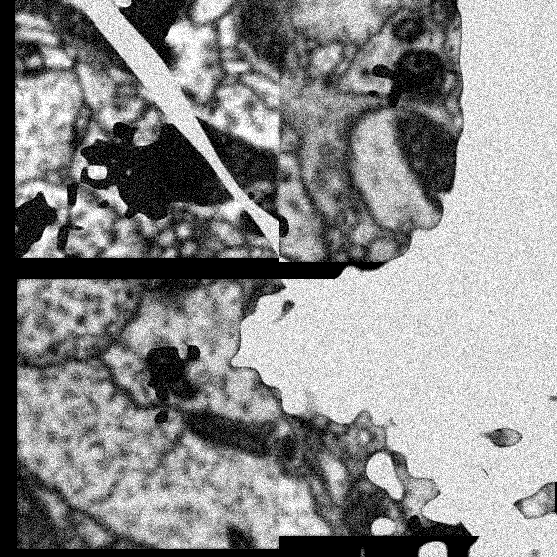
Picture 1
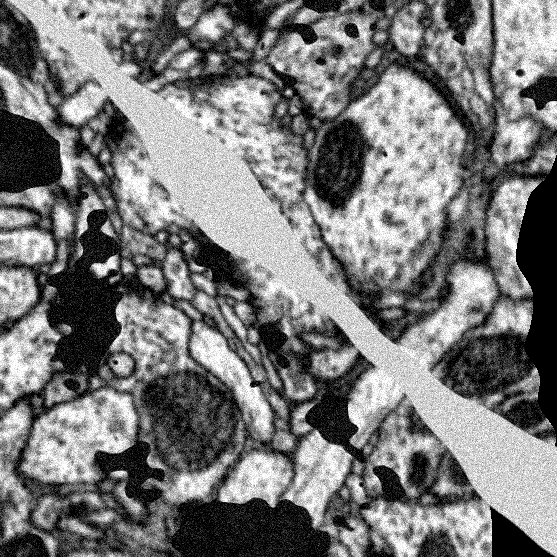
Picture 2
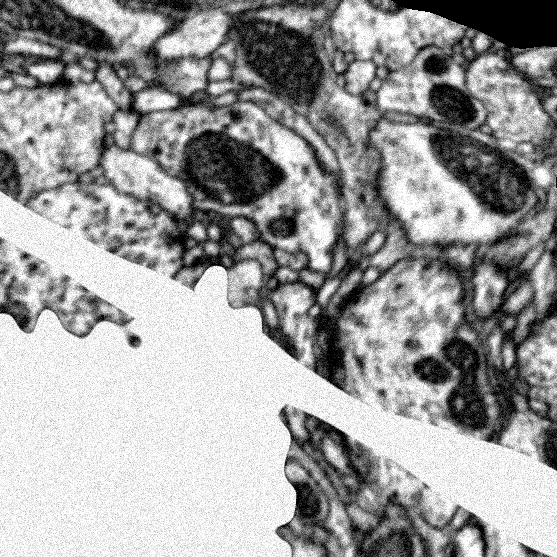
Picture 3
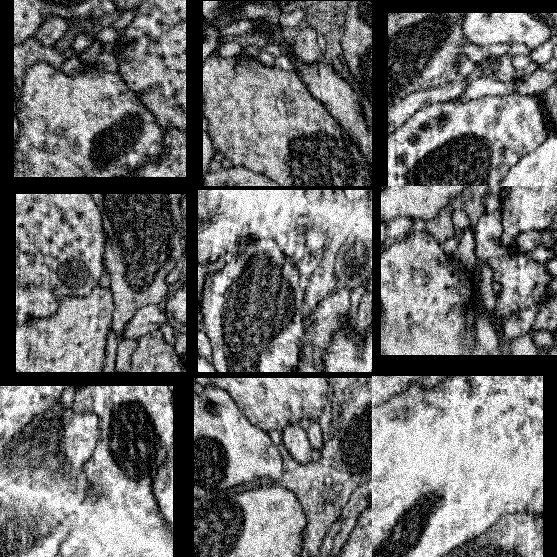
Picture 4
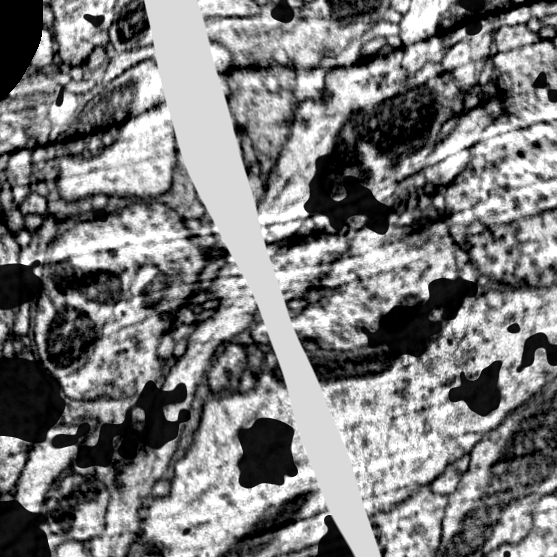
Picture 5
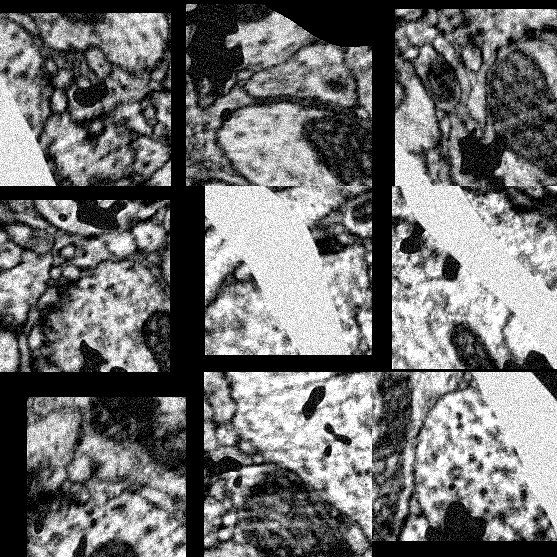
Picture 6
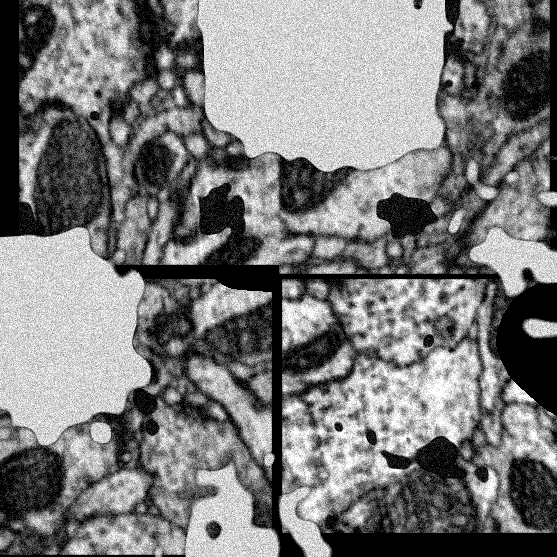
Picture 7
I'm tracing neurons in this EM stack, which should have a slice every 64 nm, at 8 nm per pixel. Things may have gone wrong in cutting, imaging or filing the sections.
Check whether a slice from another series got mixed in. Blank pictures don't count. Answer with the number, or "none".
2

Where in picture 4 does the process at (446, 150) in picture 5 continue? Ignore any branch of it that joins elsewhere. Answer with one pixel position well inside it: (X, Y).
(539, 174)

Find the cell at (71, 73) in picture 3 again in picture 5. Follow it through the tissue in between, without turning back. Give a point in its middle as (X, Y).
(520, 15)

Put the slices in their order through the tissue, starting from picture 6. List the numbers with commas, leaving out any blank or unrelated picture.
6, 7, 4, 3, 1, 5

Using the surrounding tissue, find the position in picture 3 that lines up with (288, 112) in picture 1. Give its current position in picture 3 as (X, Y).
(331, 127)

